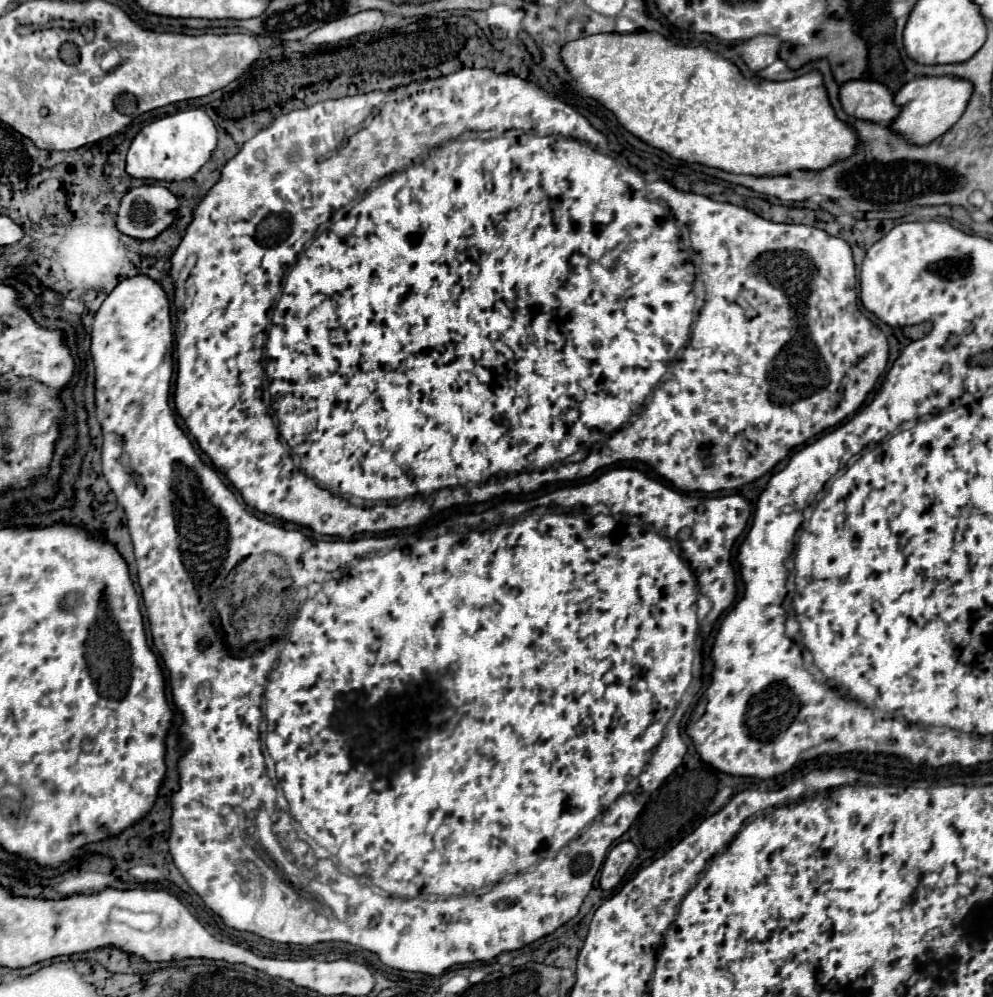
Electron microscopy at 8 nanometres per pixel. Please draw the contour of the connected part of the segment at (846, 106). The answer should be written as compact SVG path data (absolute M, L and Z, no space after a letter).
M850 80L840 88L840 104L848 116L888 124L898 116L898 106L892 102L892 92L872 80Z

